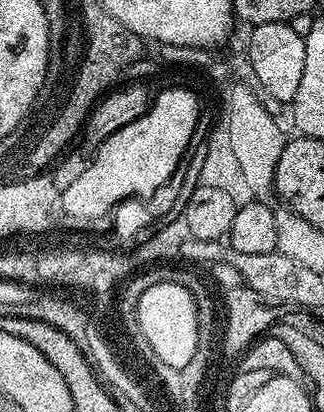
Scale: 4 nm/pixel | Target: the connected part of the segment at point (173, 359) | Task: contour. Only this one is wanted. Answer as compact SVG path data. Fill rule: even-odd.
M156 281L139 295L137 317L152 350L157 350L168 366L182 369L192 361L200 341L200 311L193 295L174 281Z

